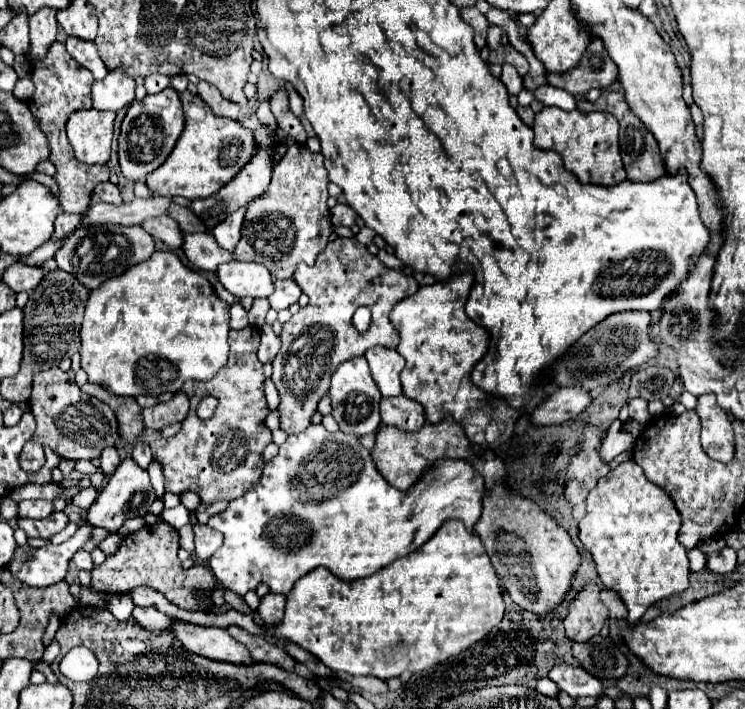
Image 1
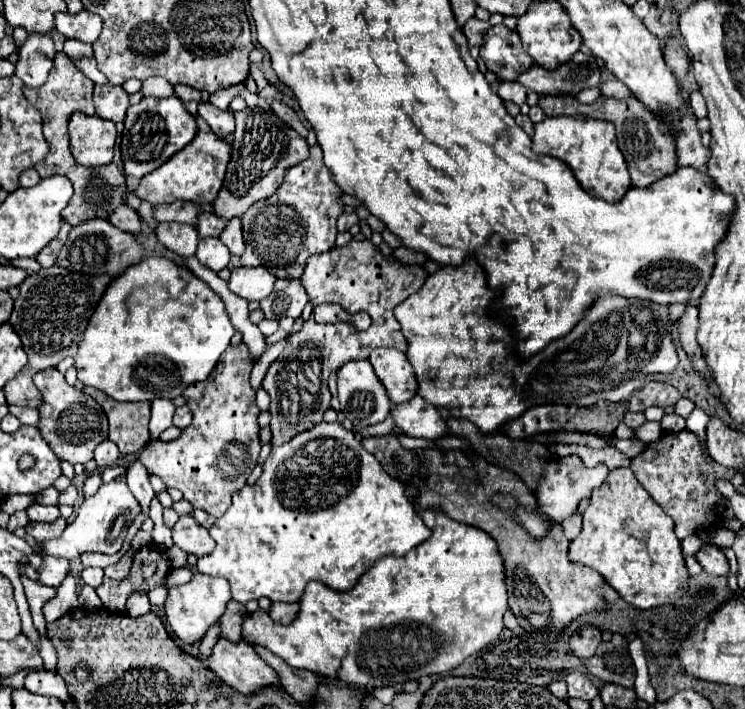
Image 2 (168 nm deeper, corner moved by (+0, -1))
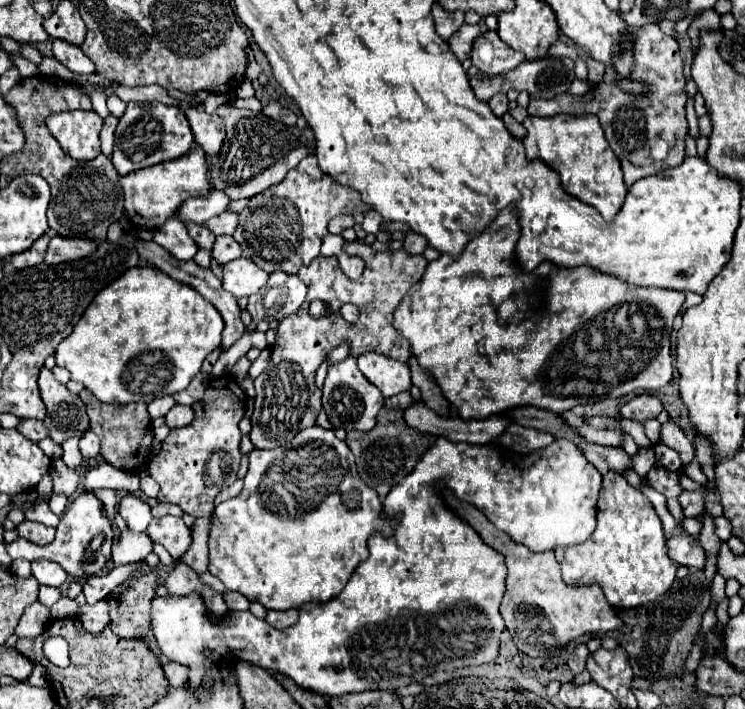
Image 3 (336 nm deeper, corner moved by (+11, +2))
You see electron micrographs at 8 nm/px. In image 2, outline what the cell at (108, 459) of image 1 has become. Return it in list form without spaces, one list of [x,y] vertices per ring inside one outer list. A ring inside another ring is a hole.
[[[103,440],[97,448],[95,448],[95,462],[99,468],[107,468],[111,464],[117,462],[119,458],[119,448],[115,448],[115,444],[111,444],[111,440]]]

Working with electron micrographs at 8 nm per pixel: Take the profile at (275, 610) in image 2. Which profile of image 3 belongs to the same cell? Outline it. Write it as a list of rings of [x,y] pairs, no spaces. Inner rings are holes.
[[[288,609],[288,611],[268,611],[266,621],[276,627],[276,629],[286,629],[294,625],[298,619],[298,609]]]

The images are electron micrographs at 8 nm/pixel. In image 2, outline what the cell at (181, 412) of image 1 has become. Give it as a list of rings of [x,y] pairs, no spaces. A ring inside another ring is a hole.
[[[181,406],[181,408],[177,408],[177,412],[175,412],[175,418],[173,418],[173,424],[177,426],[177,428],[187,428],[189,424],[191,424],[191,410],[187,408],[187,406]]]

